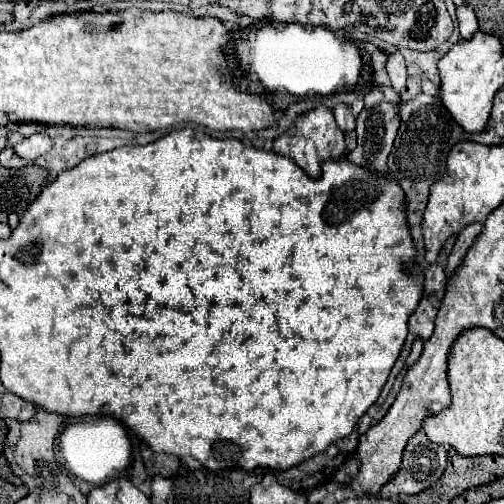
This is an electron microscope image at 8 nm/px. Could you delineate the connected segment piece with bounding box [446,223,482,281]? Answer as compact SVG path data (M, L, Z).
M474 223L474 225L468 225L468 227L458 235L458 239L456 239L454 247L452 247L452 253L450 253L450 257L448 257L448 265L446 265L446 281L450 281L452 275L456 273L458 265L462 263L462 259L464 259L468 247L474 243L474 239L476 239L476 235L480 233L480 229L482 229L482 225L480 225L480 223Z

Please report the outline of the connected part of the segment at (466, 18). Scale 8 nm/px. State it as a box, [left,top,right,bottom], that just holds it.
[456,5,478,39]

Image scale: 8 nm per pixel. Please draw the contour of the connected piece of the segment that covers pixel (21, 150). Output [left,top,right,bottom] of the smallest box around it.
[14,133,52,163]

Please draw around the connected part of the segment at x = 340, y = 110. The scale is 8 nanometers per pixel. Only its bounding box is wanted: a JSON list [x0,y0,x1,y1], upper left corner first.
[334,105,356,133]

